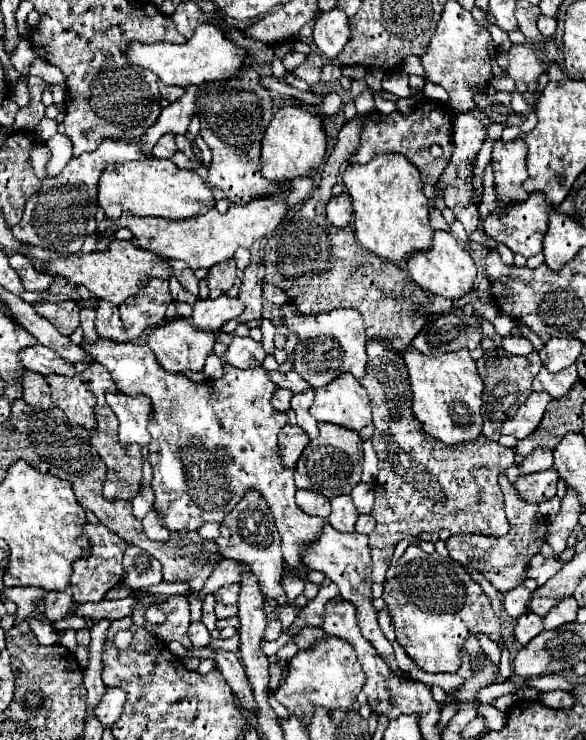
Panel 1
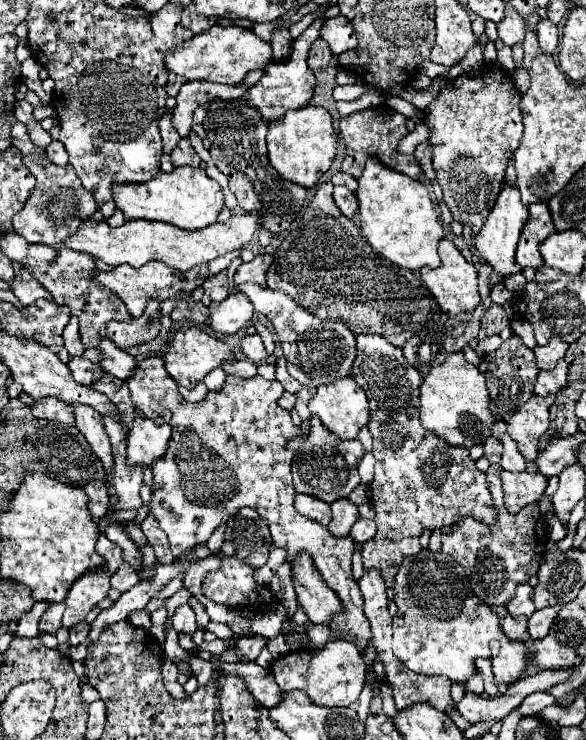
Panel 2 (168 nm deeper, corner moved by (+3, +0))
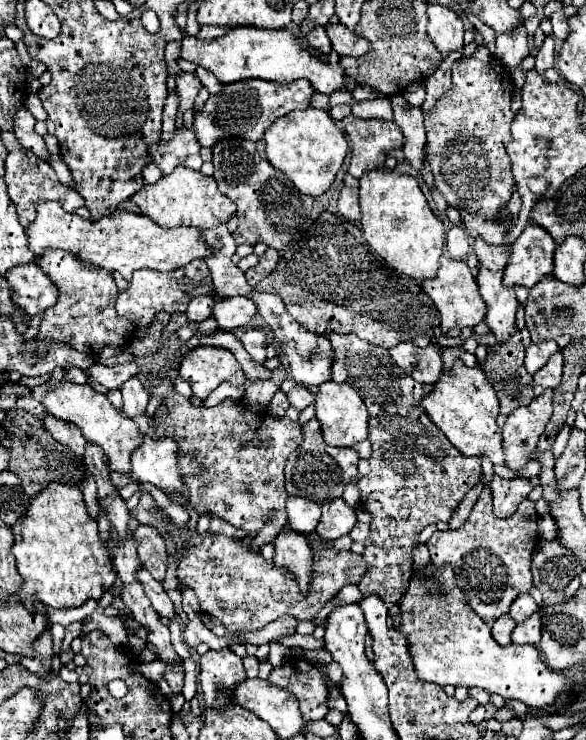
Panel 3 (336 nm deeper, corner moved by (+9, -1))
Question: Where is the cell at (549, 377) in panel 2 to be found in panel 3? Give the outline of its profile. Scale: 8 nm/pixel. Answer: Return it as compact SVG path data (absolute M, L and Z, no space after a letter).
M557 351L553 353L553 357L549 357L549 363L533 375L535 395L541 395L545 389L555 389L561 381L561 369L563 369L563 355L561 351Z

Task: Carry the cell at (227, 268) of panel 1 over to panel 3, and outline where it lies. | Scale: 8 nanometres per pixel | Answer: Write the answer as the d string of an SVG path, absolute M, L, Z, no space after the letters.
M199 295L199 297L193 297L193 301L189 303L189 323L201 323L205 319L211 317L211 311L213 311L213 305L215 305L215 297L209 297L209 295Z

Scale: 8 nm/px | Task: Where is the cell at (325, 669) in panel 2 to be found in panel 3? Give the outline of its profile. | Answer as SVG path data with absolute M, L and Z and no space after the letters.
M299 659L273 669L269 675L269 683L281 689L289 689L299 699L301 717L305 717L305 721L323 719L325 713L329 711L327 707L329 689L325 683L325 671L329 673L329 677L333 677L333 681L341 681L343 677L341 667L337 663L311 665Z

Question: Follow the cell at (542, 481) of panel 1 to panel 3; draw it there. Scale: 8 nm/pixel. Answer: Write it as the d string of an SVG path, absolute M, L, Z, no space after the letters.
M493 477L491 481L491 493L493 493L493 513L499 517L499 519L507 519L511 517L519 503L523 499L527 499L527 495L531 493L531 485L527 479L511 479L511 481L505 481L501 477Z

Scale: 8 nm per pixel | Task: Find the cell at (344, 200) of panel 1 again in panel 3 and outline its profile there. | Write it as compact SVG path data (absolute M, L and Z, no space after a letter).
M345 187L339 197L339 213L347 221L359 221L361 219L361 207L359 207L359 189L357 187Z

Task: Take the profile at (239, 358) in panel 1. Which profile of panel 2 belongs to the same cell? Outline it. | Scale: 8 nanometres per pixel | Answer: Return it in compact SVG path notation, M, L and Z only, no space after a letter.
M245 334L245 336L241 338L241 352L243 352L251 362L255 362L255 364L263 362L265 356L267 356L267 350L265 350L263 340L261 340L259 334L251 334L251 336Z

